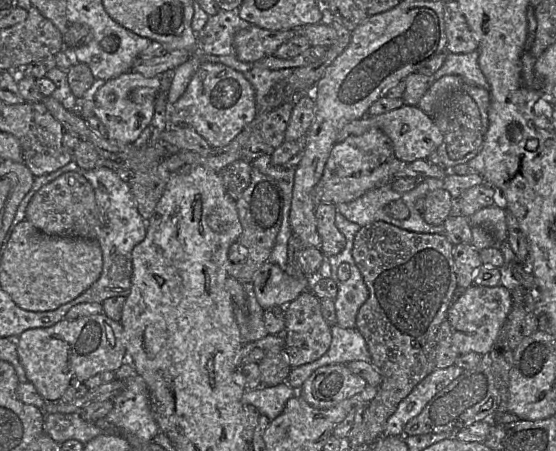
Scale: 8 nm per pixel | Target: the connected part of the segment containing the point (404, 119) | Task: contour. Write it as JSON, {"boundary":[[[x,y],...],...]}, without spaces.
{"boundary":[[[404,104],[400,108],[380,115],[367,114],[360,119],[346,123],[338,133],[337,142],[342,142],[351,135],[362,135],[371,128],[378,128],[386,134],[392,142],[396,158],[406,163],[426,159],[432,152],[437,150],[444,140],[443,134],[433,117],[427,115],[417,105]]]}

